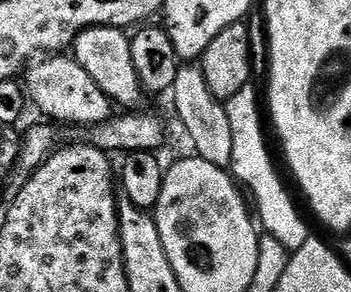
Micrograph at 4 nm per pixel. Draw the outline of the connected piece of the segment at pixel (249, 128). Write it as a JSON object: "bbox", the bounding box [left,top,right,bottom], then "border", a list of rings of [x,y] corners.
{"bbox":[230,87,310,251],"border":[[[252,87],[238,91],[230,98],[230,114],[235,133],[234,170],[236,169],[237,173],[235,176],[245,186],[248,184],[252,188],[252,193],[256,196],[257,203],[260,204],[261,218],[259,217],[259,220],[262,225],[262,220],[264,220],[264,225],[268,228],[267,232],[278,238],[290,251],[302,248],[310,240],[308,221],[300,214],[299,207],[292,202],[292,197],[288,194],[287,187],[284,186],[281,170],[277,169],[275,173],[272,173],[272,170],[278,167],[276,161],[268,165],[268,162],[274,159],[273,154],[264,157],[264,153],[270,149],[270,145],[268,141],[260,145],[260,136],[266,133],[266,129],[264,125],[256,129],[256,117],[260,113],[252,113]]]}

